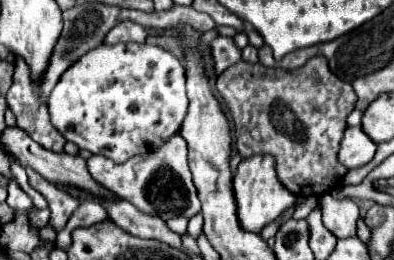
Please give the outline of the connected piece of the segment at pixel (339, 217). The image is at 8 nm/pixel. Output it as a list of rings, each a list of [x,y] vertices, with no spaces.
[[[329,192],[319,196],[323,224],[337,238],[353,238],[357,236],[357,220],[359,208],[351,198],[333,198]]]

